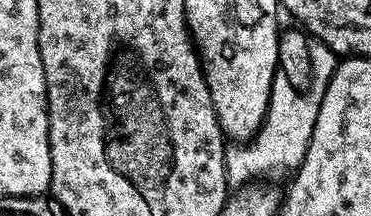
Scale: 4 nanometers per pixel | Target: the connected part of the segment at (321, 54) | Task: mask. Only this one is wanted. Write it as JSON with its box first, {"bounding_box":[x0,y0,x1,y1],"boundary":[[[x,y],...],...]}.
{"bounding_box":[226,45,340,189],"boundary":[[[321,45],[315,46],[310,56],[314,78],[310,80],[309,91],[303,93],[289,86],[286,95],[271,96],[266,119],[253,139],[246,142],[238,141],[227,146],[226,181],[231,188],[237,189],[255,181],[278,181],[274,179],[280,178],[281,175],[289,176],[297,171],[304,161],[326,86],[340,62],[339,56],[335,55],[329,47]]]}

